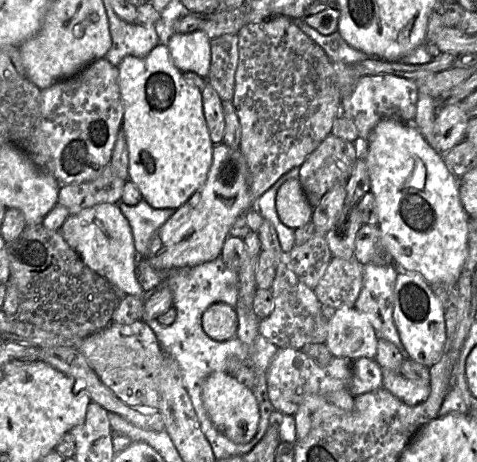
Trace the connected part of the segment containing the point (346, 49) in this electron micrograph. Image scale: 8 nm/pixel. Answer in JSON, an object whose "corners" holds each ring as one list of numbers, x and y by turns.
{"corners":[[303,19,294,20,294,22,306,36,317,43,325,51,333,63,345,63,351,65,371,58,364,52,350,46,338,31,331,35,322,35,309,26]]}

